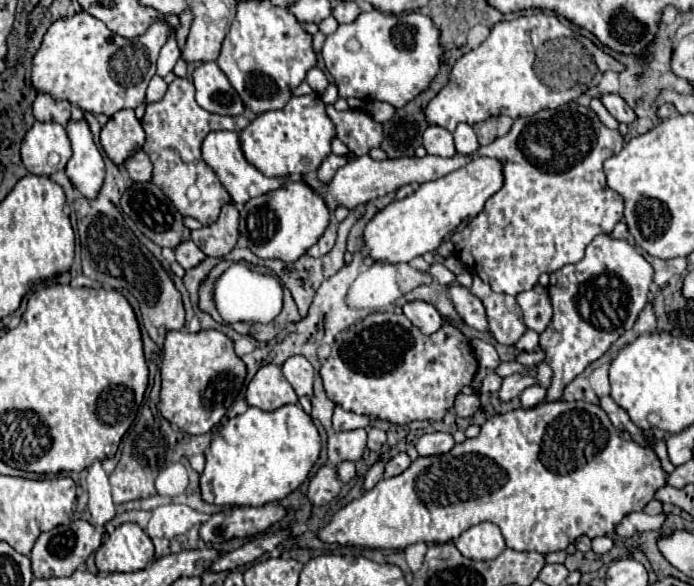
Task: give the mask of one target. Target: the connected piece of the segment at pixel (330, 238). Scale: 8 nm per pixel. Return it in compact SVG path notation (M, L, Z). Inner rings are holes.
M331 223L331 225L325 229L323 237L321 237L313 247L309 247L307 255L311 255L311 257L323 257L325 253L329 253L329 251L333 249L333 245L335 245L335 237L337 237L337 225Z

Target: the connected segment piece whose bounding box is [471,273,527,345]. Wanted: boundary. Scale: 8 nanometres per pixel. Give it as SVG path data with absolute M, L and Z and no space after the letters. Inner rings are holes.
M473 273L471 277L473 277L471 293L477 295L487 309L489 331L493 333L493 337L499 343L515 345L519 341L519 337L527 331L527 327L523 323L521 309L519 309L515 297L493 293L491 287L487 287L487 283L483 283L479 279L479 275Z

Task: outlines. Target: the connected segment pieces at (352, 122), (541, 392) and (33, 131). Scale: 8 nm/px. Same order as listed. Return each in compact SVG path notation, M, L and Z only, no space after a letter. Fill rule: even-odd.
M331 105L331 107L327 107L327 115L335 123L337 137L357 157L359 155L367 155L371 149L381 145L381 141L383 141L383 127L381 127L381 123L373 121L367 111L361 111L361 109L335 111L333 105Z
M531 385L531 387L527 387L523 393L521 393L521 405L527 409L527 407L535 407L535 405L539 405L543 399L545 399L545 389L541 387L541 385Z
M33 123L21 143L21 161L33 175L53 175L71 157L67 131L59 123Z

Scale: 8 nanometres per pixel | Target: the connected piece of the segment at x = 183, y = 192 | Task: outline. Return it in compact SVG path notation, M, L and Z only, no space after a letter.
M175 77L173 83L169 83L169 89L165 97L157 103L149 103L145 107L145 115L141 119L143 131L145 131L145 143L143 151L149 155L153 165L153 177L151 183L157 185L175 205L175 209L183 217L195 217L201 225L211 225L219 217L219 211L225 203L229 203L229 195L215 177L215 173L207 167L207 163L201 157L201 141L209 131L235 131L239 133L249 125L249 117L237 115L237 117L221 117L211 115L203 111L195 103L195 87L189 79Z

